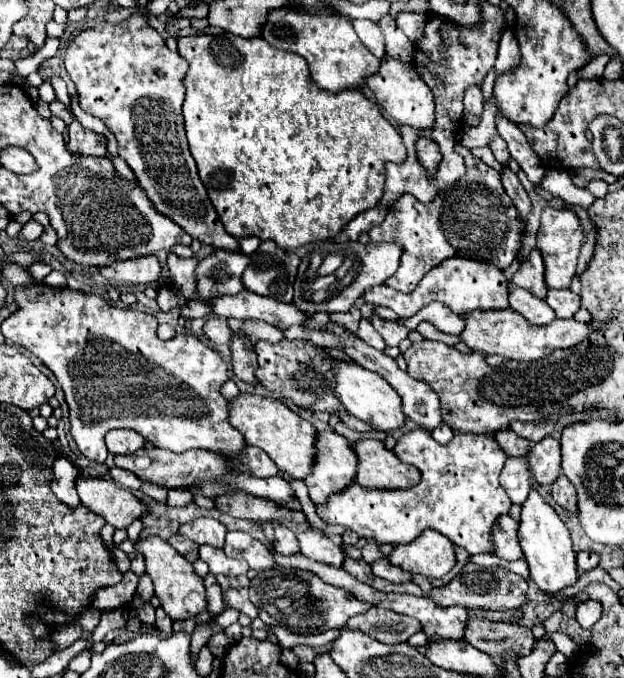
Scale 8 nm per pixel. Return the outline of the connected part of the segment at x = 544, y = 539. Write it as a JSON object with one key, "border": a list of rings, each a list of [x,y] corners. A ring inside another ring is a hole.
{"border":[[[530,488],[530,494],[526,502],[522,504],[518,538],[520,538],[520,548],[524,552],[528,568],[530,568],[530,578],[538,584],[542,592],[556,592],[566,586],[572,586],[578,580],[576,554],[572,550],[570,532],[566,524],[560,520],[560,516],[554,512],[554,508],[546,504],[546,500],[536,492],[536,488]]]}

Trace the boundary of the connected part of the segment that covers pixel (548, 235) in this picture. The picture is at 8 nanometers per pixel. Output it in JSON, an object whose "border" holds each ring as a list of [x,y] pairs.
{"border":[[[550,206],[544,208],[536,248],[540,250],[542,256],[554,256],[554,258],[544,258],[548,288],[570,288],[572,278],[576,276],[576,260],[580,256],[584,236],[586,234],[584,234],[584,228],[580,224],[580,218],[572,208],[562,208],[562,210],[556,210]]]}

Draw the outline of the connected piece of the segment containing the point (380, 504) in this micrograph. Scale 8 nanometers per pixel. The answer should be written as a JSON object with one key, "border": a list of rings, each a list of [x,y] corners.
{"border":[[[416,428],[410,434],[402,436],[393,449],[397,457],[410,466],[418,466],[422,480],[414,488],[406,490],[366,490],[352,482],[342,490],[342,494],[332,494],[326,500],[326,506],[314,506],[316,514],[322,518],[324,524],[340,524],[346,530],[356,532],[366,540],[376,540],[380,544],[408,544],[416,536],[420,536],[426,528],[432,528],[444,536],[448,536],[456,546],[466,548],[470,554],[492,553],[492,527],[495,520],[506,514],[512,506],[510,498],[502,490],[498,476],[506,462],[506,454],[498,448],[498,444],[490,436],[476,436],[476,434],[458,434],[452,438],[450,444],[440,446],[424,428]]]}

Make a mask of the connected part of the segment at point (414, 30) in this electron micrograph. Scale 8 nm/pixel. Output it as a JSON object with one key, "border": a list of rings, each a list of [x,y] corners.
{"border":[[[400,12],[400,14],[396,16],[398,28],[400,28],[410,40],[422,40],[426,20],[428,20],[426,14],[416,14],[416,12]]]}

